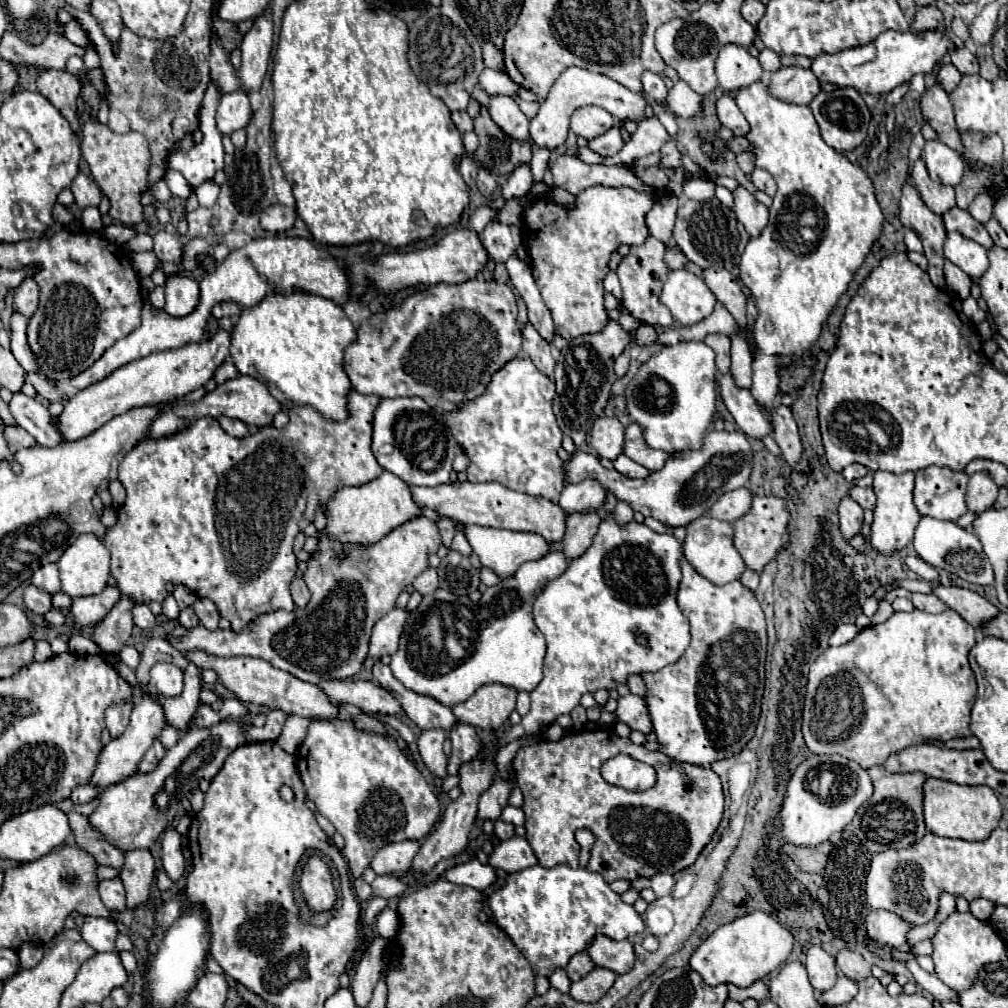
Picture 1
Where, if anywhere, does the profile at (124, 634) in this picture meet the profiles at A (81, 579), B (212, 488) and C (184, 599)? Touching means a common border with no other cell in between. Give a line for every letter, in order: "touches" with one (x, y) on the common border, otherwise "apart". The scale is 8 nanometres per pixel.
A: apart
B: touches (130, 596)
C: apart

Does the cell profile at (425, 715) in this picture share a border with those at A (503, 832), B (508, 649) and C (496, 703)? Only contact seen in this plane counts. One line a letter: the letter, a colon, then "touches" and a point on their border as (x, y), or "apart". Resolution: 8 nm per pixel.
A: apart
B: touches (415, 691)
C: touches (454, 714)

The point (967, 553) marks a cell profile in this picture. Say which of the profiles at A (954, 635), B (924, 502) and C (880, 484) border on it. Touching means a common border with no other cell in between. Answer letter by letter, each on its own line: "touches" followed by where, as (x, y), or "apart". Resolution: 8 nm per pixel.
A: apart
B: touches (938, 519)
C: touches (915, 529)

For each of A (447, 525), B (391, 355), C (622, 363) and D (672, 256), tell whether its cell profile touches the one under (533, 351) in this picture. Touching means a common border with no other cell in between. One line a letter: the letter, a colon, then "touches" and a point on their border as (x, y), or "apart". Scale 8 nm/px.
A: apart
B: touches (521, 341)
C: apart
D: apart

